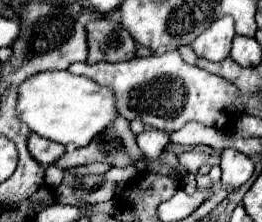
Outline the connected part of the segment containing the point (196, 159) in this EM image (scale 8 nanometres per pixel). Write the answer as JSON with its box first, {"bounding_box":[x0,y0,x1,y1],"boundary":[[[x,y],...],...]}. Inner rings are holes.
{"bounding_box":[179,151,219,174],"boundary":[[[196,151],[185,152],[179,155],[179,162],[189,173],[196,174],[197,170],[203,164],[210,164],[213,166],[215,163],[219,163],[219,153],[211,153],[211,155],[207,155]]]}

